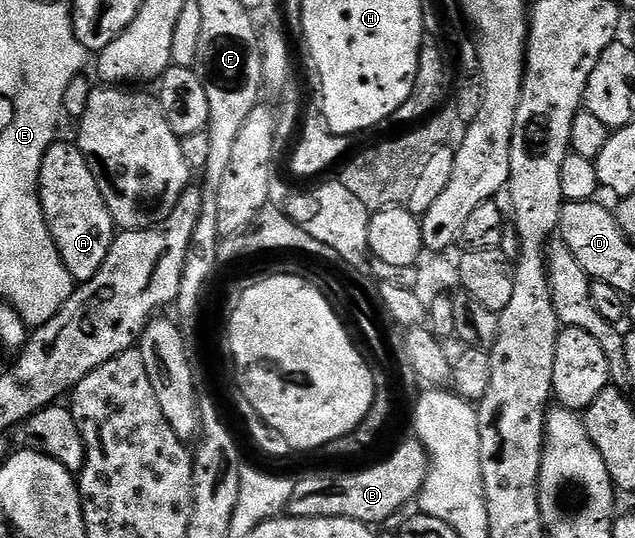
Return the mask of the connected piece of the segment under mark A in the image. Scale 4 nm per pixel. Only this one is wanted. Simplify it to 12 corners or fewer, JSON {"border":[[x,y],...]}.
{"border":[[53,142],[39,192],[73,283],[118,233],[79,145]]}

